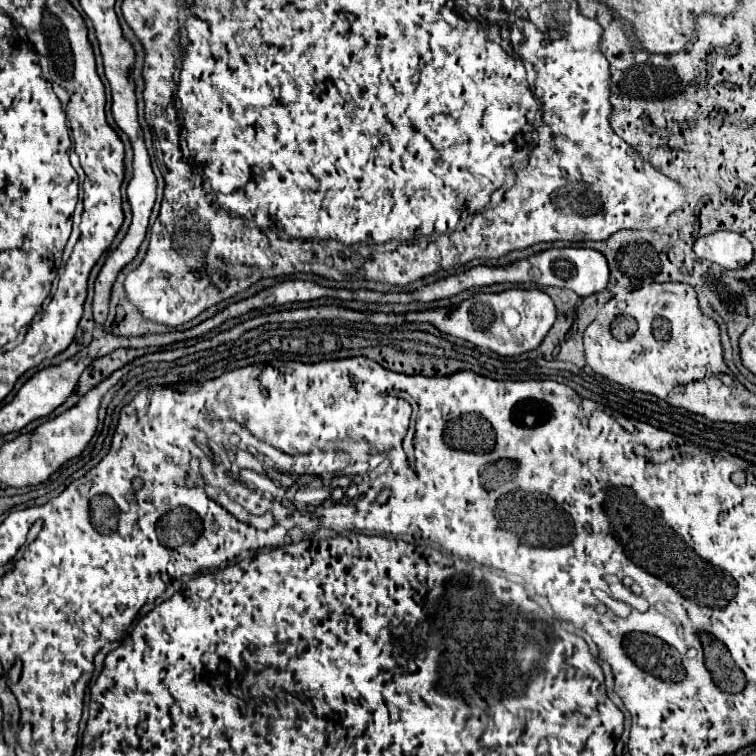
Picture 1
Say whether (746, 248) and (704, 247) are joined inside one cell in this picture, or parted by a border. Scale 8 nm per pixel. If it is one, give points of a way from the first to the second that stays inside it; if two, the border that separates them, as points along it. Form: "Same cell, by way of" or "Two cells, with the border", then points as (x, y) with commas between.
Same cell, by way of (707, 250)

